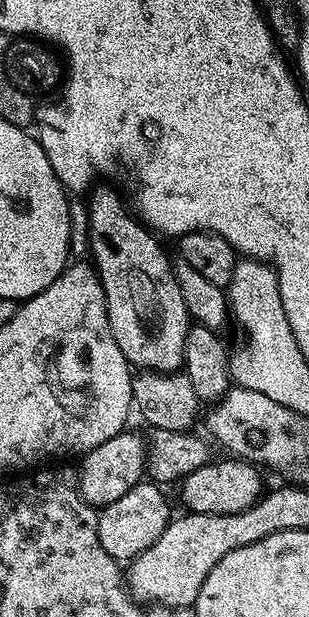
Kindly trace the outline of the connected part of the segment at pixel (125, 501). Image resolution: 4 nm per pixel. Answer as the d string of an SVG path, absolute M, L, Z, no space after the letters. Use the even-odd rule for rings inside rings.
M142 483L131 487L127 495L115 499L115 503L104 506L97 514L97 530L99 531L99 543L103 543L103 551L111 555L118 563L128 563L143 555L171 520L169 513L169 501L160 484Z

